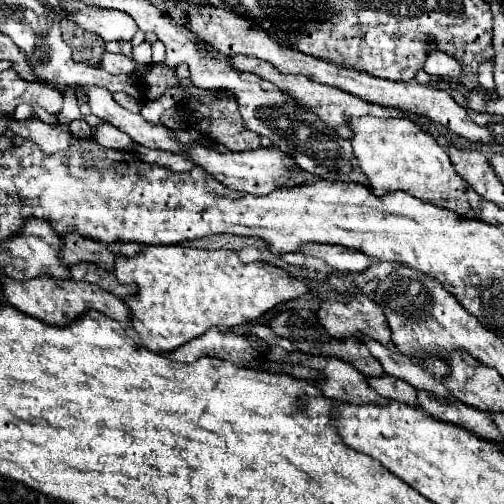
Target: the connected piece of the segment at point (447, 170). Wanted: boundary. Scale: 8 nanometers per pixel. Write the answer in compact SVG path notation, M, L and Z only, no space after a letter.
M365 116L351 118L349 124L355 130L351 144L359 160L359 168L369 178L369 188L375 196L385 196L389 192L403 190L419 200L451 210L459 218L471 216L471 206L465 196L469 184L459 178L449 156L431 134L423 132L417 124L407 118Z

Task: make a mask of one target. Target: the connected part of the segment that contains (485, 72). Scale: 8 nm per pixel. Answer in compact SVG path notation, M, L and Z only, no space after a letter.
M485 62L479 66L479 88L481 90L495 90L493 84L493 62Z

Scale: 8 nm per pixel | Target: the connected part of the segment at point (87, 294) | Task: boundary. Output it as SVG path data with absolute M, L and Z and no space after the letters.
M5 278L3 290L5 290L5 296L7 296L7 300L13 308L17 308L23 314L33 316L33 318L37 318L45 324L69 326L71 322L75 322L87 310L97 310L97 312L101 312L109 318L115 318L117 322L129 326L129 306L125 306L123 300L115 298L113 294L109 294L109 292L101 290L99 286L89 284L89 282L55 280L55 278L33 278L33 280L17 282L17 280Z

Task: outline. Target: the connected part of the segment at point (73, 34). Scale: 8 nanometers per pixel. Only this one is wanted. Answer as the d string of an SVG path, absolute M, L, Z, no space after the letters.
M63 20L61 22L63 38L67 46L73 50L73 60L83 62L89 66L99 66L103 52L105 52L105 42L99 38L99 34L93 34L89 30L81 30L77 24Z

